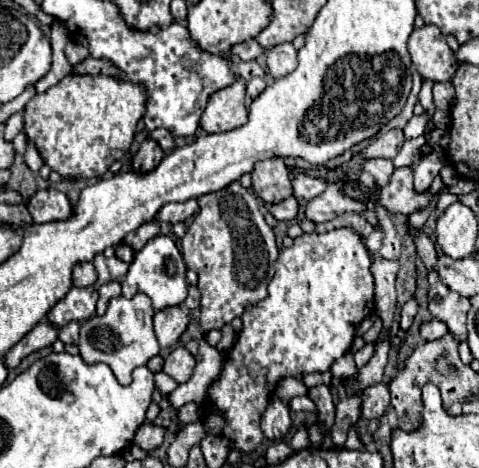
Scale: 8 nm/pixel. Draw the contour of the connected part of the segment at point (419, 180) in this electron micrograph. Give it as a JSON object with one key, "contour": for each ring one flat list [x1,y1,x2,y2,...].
{"contour":[[432,152,424,158,420,158,420,162,414,168,414,190,426,192,442,166,444,166,444,158,438,152]]}

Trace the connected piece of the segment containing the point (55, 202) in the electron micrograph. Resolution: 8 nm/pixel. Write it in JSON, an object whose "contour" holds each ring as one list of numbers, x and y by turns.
{"contour":[[48,188,48,190,38,190,30,200,28,200,28,210,30,216,36,224,48,224,48,222,56,222,56,220,68,220,68,216,72,216,72,204,66,198,66,194,62,194,56,188]]}

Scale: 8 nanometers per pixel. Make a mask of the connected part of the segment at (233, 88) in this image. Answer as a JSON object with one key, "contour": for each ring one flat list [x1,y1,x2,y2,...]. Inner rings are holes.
{"contour":[[242,78,214,92,200,120,202,130,206,130,208,134,214,134,214,132,228,132,244,126,248,122,244,92,246,92,246,82]]}

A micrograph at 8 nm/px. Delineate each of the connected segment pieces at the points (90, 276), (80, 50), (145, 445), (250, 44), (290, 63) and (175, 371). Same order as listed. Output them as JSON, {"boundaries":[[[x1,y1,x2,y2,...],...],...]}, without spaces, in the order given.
{"boundaries":[[[84,262,84,264,76,264,74,274,72,274,72,282,74,286,92,286,96,282,96,270,92,262]],[[68,42,68,44,66,44,66,48,64,48,64,54,66,54,66,60,68,60,72,66,80,64,82,60,86,60,86,58,90,56,90,54,88,54,88,50,86,50,84,46,76,44,76,42]],[[142,424,134,436,134,444,140,446,142,450,146,452,154,452,162,440,164,440,164,434,166,434,166,428,162,426,156,426,156,424]],[[252,38,252,40,246,40,246,42,234,44,234,46,230,48,230,52,232,52,234,56,238,56,240,60,256,60,256,58,264,52,264,48]],[[284,42,278,44,274,48,268,50,268,70,274,78,282,78,286,74,290,74,296,66,298,66,298,58,296,58,298,50,294,48,292,42]],[[178,346,164,360,164,368,162,370,170,378,174,378,176,382,186,382,186,380,190,380,192,372,194,372,194,366,196,366,196,358,184,346]]]}

